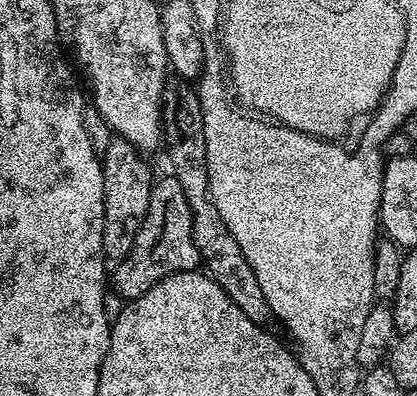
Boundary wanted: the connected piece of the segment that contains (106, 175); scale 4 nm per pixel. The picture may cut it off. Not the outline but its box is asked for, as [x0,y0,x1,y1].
[101,139,155,262]

